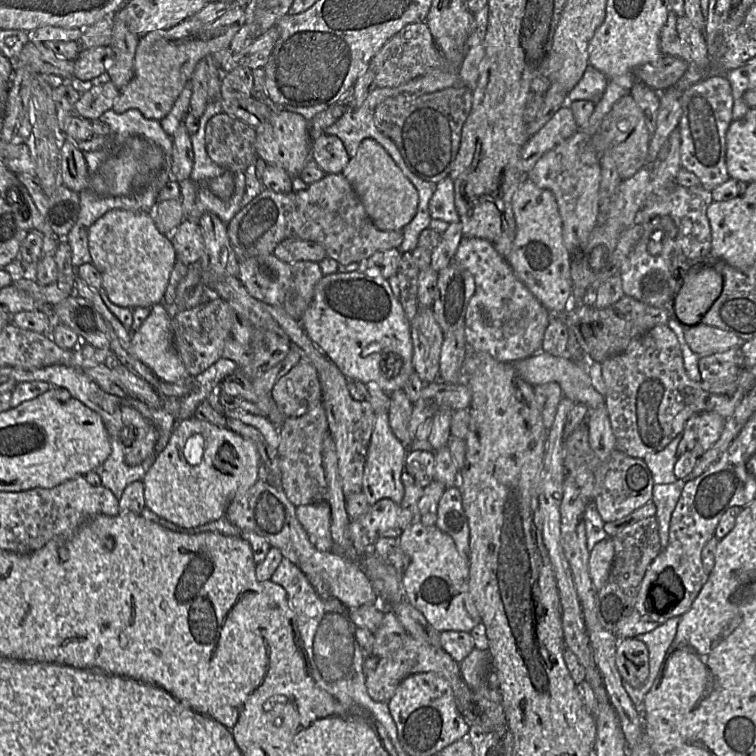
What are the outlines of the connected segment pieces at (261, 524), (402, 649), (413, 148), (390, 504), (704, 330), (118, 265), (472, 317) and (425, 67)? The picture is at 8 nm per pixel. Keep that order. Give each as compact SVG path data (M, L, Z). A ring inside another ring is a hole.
M258 480L229 504L225 517L242 532L253 532L263 537L271 547L278 548L283 557L296 564L310 580L319 596L335 598L349 606L380 605L380 598L366 574L357 563L351 563L332 551L320 551L309 540L297 519L296 508L281 488Z
M408 635L402 645L391 655L383 657L366 656L364 662L367 693L376 702L387 703L405 678L423 672L434 672L447 679L453 689L457 703L456 690L459 690L462 678L459 664L441 647L435 647L425 640Z
M466 86L431 93L402 93L385 99L376 107L375 122L396 145L408 169L420 179L436 184L449 176L472 102L473 90Z
M384 498L376 502L375 504L369 506L368 510L361 515L359 518L350 521L348 525L349 536L351 537L355 548L359 553L364 553L364 550L369 545L373 544L380 538L389 538L389 537L399 537L399 535L409 526L412 524L412 515L403 510L397 503L392 501L389 498Z
M700 322L688 326L685 330L684 338L691 351L700 356L700 358L727 351L733 347L739 347L746 342L732 332Z
M110 210L90 226L87 240L90 263L100 272L102 288L111 303L132 309L162 303L176 252L170 238L157 229L152 214Z
M463 238L452 262L467 269L475 279L475 292L465 315L465 337L470 351L486 352L501 362L515 362L541 351L545 331L552 313L517 278L512 266L494 246L483 238Z
M425 22L412 23L393 35L371 59L369 69L375 74L376 88L394 88L433 70L447 70L450 64L434 42Z

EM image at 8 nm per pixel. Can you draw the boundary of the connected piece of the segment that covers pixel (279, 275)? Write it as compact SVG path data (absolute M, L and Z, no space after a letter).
M274 255L259 256L239 261L238 279L255 299L284 310L299 319L312 300L315 285L323 277L319 264L311 261L284 262Z

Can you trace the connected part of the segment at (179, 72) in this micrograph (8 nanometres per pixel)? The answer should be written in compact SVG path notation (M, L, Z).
M241 5L208 24L189 18L172 28L156 30L139 38L134 57L134 76L121 90L112 108L114 112L120 114L137 109L145 118L161 121L190 81L197 64L207 55L228 48L245 22L246 13L244 5Z

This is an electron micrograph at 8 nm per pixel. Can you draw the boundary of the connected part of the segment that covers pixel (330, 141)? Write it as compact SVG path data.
M322 134L312 142L310 160L326 175L338 175L342 174L350 157L338 137Z

